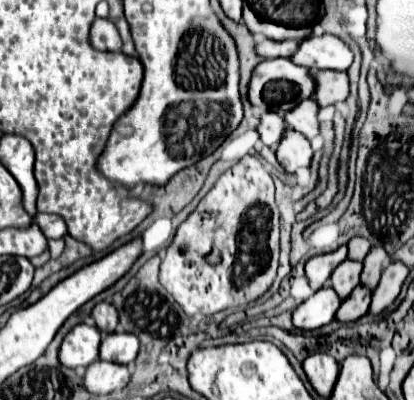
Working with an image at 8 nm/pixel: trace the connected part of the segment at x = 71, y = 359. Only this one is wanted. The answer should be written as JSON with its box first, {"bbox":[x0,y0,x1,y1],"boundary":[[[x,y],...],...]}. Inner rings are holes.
{"bbox":[59,324,101,368],"boundary":[[[77,324],[63,340],[63,346],[59,348],[59,360],[69,368],[89,366],[91,362],[99,360],[99,346],[101,330],[97,326]]]}

